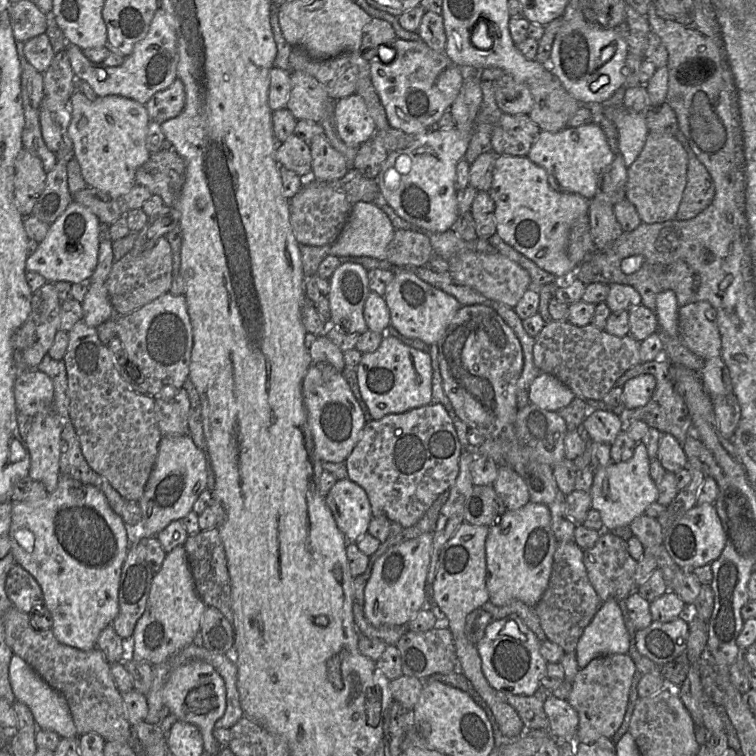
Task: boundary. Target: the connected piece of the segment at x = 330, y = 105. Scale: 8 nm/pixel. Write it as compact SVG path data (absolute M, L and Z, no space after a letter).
M302 71L290 72L291 92L286 107L295 119L320 123L330 111L335 113L337 100L330 98L316 78Z

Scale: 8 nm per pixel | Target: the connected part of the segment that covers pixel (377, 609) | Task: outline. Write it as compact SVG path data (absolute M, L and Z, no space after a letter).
M433 532L398 543L374 563L365 587L364 614L375 627L409 624L427 605L427 574L431 560Z

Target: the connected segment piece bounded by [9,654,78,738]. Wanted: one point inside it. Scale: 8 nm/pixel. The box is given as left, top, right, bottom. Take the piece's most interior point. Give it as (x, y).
(50, 710)

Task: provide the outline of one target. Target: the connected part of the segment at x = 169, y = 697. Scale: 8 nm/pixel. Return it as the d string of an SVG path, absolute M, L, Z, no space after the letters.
M193 659L177 667L169 676L164 689L163 700L178 720L199 728L203 736L204 750L219 755L224 748L213 736L215 723L226 711L226 686L222 676L209 663Z

